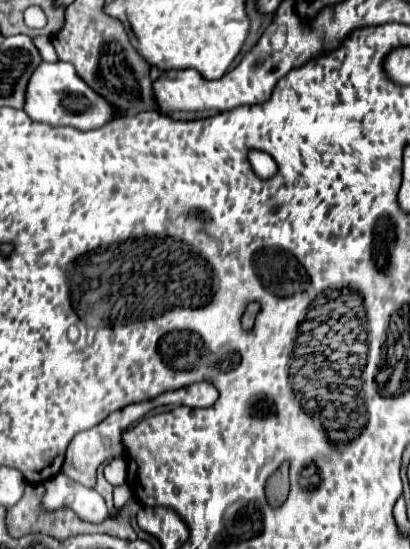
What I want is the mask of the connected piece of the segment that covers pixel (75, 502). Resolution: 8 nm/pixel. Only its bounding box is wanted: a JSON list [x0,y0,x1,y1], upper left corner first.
[41,473,109,523]

